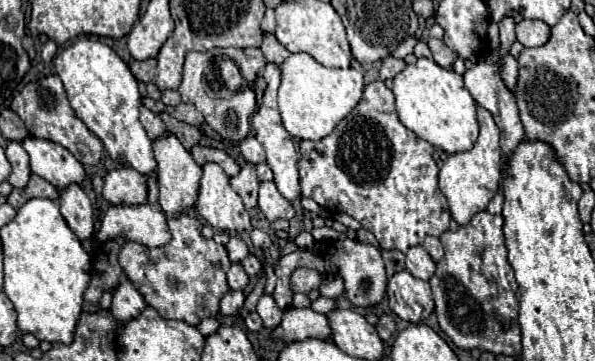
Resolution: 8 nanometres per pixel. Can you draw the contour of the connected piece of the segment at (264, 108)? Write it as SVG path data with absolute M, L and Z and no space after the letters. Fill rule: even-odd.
M266 64L264 80L266 80L266 90L264 90L262 104L258 106L256 114L252 116L252 132L258 138L258 142L262 142L264 150L266 150L266 162L272 168L273 180L278 186L278 192L286 200L292 202L292 200L296 200L300 196L300 180L298 180L298 160L300 160L300 156L298 156L298 152L294 148L292 136L282 126L280 112L278 112L278 106L276 106L276 90L280 86L280 66L278 64Z

